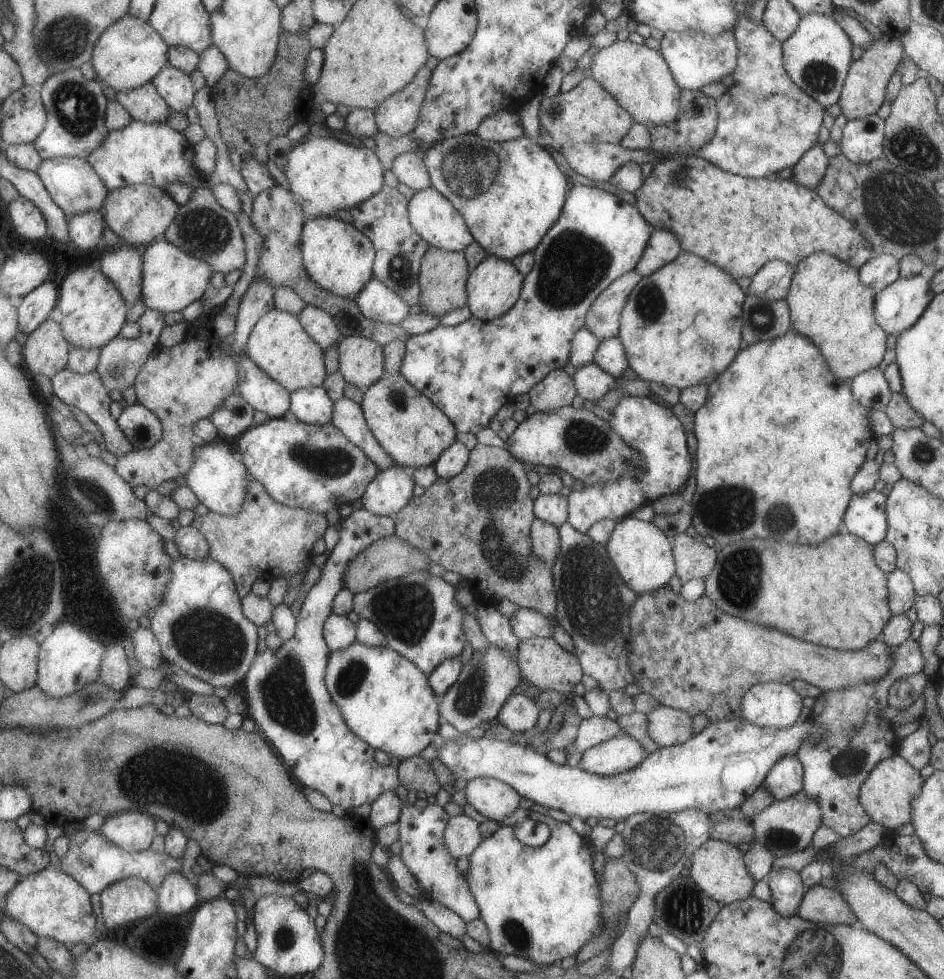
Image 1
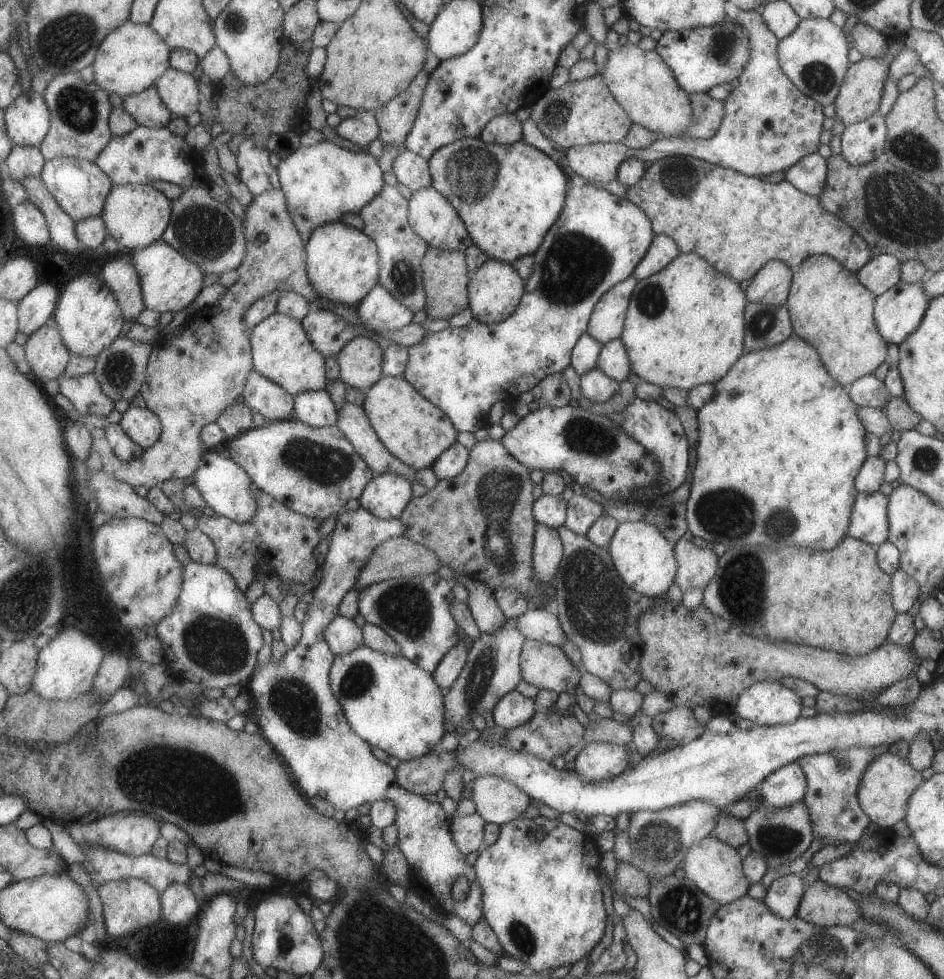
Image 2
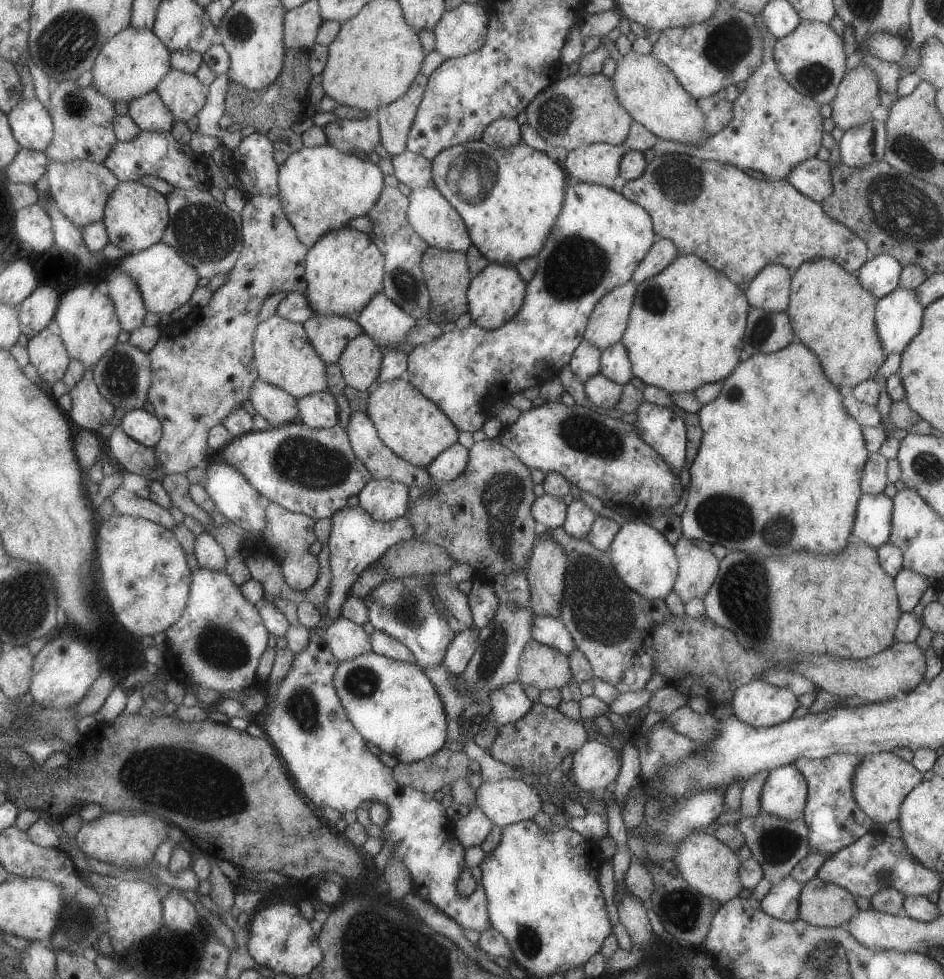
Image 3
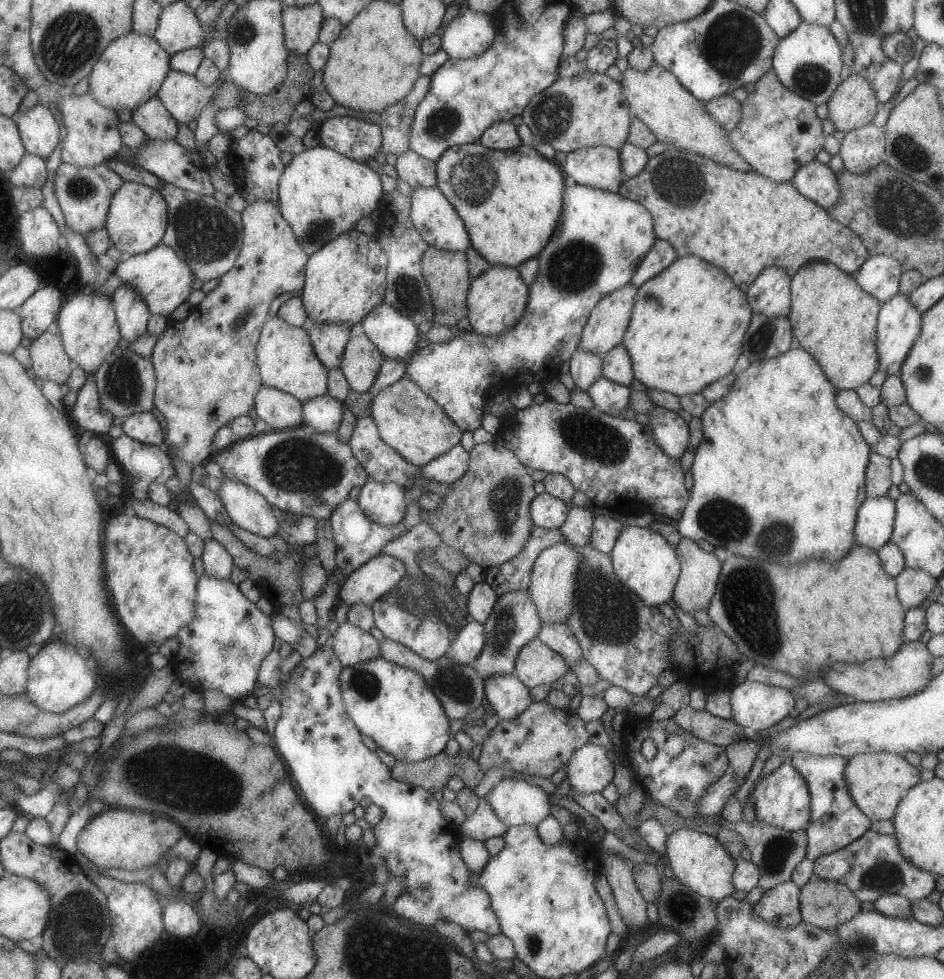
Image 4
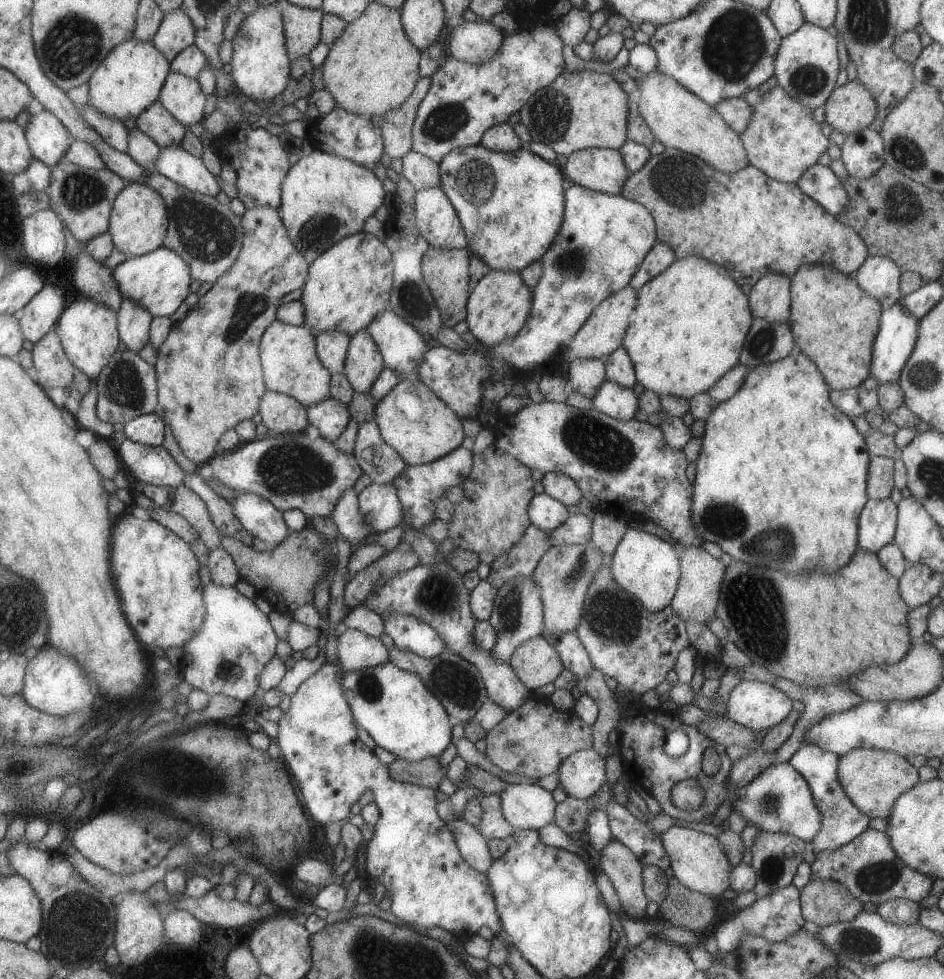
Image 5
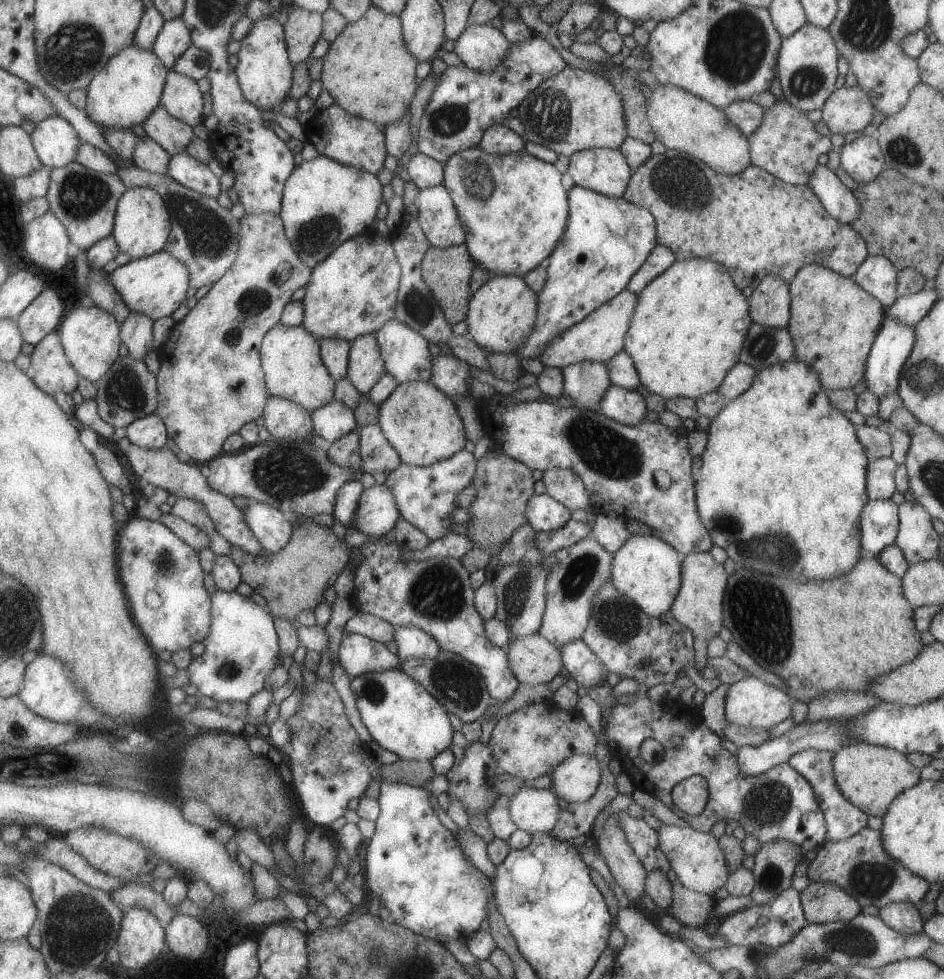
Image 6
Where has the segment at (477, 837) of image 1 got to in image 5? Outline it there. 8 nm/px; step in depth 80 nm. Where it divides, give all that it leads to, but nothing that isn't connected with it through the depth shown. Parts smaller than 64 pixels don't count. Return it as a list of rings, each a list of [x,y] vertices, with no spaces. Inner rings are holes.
[[[482,794],[480,797],[482,817],[477,826],[479,834],[487,839],[504,839],[511,836],[513,827],[505,820],[501,810],[500,796]]]

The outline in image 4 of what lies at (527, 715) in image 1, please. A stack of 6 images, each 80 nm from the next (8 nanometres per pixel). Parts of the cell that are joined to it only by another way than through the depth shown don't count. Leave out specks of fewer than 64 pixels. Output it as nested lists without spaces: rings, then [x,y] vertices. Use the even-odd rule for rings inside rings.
[[[494,674],[484,682],[484,696],[499,719],[515,718],[529,704],[528,688],[513,674]]]

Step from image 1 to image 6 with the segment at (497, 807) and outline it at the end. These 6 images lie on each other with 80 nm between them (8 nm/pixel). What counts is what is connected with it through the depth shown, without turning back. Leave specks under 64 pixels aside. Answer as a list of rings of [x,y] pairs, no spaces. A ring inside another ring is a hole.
[[[521,787],[510,799],[509,814],[519,830],[532,835],[550,832],[555,826],[560,812],[551,790]]]

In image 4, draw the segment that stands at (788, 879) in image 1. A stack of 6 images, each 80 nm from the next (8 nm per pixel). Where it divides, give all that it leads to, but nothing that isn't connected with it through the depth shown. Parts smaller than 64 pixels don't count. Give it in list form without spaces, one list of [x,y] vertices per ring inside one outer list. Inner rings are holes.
[[[790,880],[778,884],[762,892],[759,900],[751,905],[752,911],[757,917],[777,928],[784,929],[787,927],[794,927],[802,921],[800,917],[800,902],[798,901],[799,891],[800,888],[795,886],[795,883]]]

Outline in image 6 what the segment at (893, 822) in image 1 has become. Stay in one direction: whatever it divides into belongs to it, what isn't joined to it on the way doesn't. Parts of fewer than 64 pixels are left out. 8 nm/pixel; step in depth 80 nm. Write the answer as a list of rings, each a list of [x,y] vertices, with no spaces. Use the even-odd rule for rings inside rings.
[[[859,741],[833,752],[834,781],[839,792],[867,816],[882,817],[889,803],[902,791],[919,781],[919,769],[897,750]]]

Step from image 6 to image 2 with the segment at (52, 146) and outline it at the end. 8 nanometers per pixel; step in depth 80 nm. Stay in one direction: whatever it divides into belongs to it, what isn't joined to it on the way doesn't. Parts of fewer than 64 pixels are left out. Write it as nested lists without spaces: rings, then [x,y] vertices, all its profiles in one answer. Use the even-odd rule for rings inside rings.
[[[30,90],[6,110],[6,121],[16,145],[39,147],[52,127],[51,109],[44,96]]]

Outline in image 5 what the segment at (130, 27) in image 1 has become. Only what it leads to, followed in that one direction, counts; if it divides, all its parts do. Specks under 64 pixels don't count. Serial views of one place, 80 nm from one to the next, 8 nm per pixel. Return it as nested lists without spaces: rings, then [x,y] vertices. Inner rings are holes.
[[[131,37],[129,41],[123,41],[121,45],[111,49],[107,58],[95,69],[95,74],[89,82],[89,105],[92,105],[97,112],[121,122],[126,118],[133,118],[135,120],[145,109],[149,109],[158,100],[158,94],[169,71],[170,62],[165,60],[165,57],[152,43],[144,43]]]

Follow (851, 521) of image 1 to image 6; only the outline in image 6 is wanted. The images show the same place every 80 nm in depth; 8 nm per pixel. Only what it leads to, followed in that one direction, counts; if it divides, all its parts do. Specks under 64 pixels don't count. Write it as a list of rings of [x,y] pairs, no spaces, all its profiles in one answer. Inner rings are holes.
[[[891,499],[868,500],[860,512],[860,545],[876,557],[886,546],[893,545],[898,531],[898,505]]]

